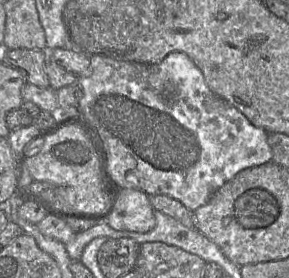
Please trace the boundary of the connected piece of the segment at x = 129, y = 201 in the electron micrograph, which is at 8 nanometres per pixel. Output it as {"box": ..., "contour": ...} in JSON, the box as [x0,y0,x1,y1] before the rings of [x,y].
{"box":[106,177,155,233],"contour":[[[111,177],[108,190],[114,199],[113,209],[106,223],[118,231],[145,233],[155,227],[154,208],[148,195],[140,190],[120,188]]]}

